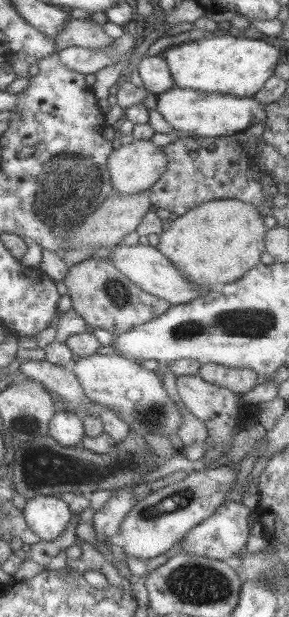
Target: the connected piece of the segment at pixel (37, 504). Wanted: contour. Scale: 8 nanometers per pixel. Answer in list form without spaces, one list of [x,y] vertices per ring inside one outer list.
[[[39,495],[23,508],[27,523],[40,538],[55,541],[71,523],[74,511],[60,495]]]

